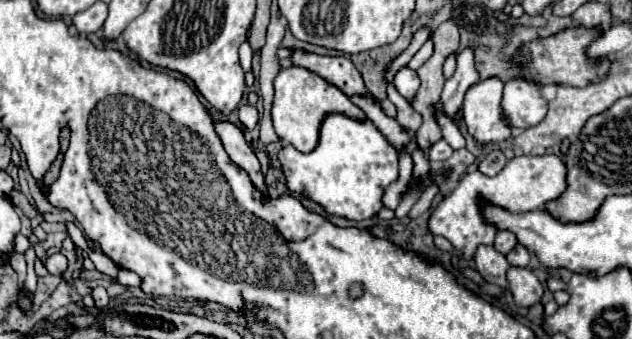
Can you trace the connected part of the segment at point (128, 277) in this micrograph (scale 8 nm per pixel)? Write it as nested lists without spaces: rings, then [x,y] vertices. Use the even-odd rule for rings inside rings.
[[[120,269],[120,271],[118,271],[118,283],[124,285],[124,287],[140,287],[142,279],[140,279],[136,273],[132,273],[132,271]]]

